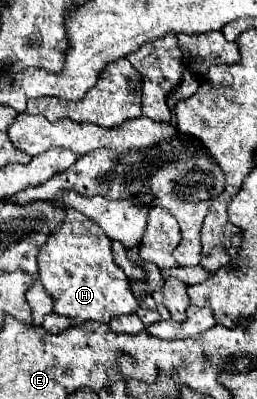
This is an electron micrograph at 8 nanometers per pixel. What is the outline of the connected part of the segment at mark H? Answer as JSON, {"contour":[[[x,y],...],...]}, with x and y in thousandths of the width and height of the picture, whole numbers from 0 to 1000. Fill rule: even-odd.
{"contour":[[[261,516],[261,551],[214,576],[152,632],[152,702],[206,747],[222,787],[268,792],[284,812],[370,802],[424,807],[440,792],[533,782],[533,747],[486,682],[440,657],[432,602],[331,536]]]}

